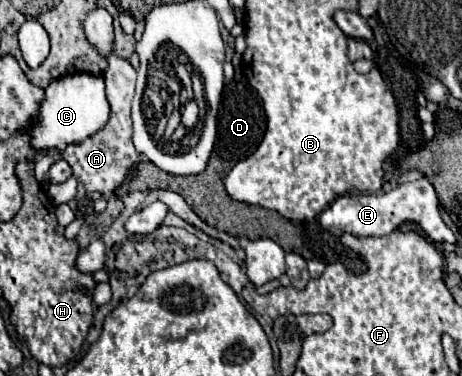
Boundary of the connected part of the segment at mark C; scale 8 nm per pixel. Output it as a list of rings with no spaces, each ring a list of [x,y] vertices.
[[[68,74],[64,78],[56,78],[46,88],[46,100],[40,104],[40,118],[36,126],[32,126],[32,146],[36,150],[50,150],[82,142],[84,138],[96,134],[96,130],[104,128],[104,122],[108,122],[110,106],[104,92],[104,78],[94,74]]]

